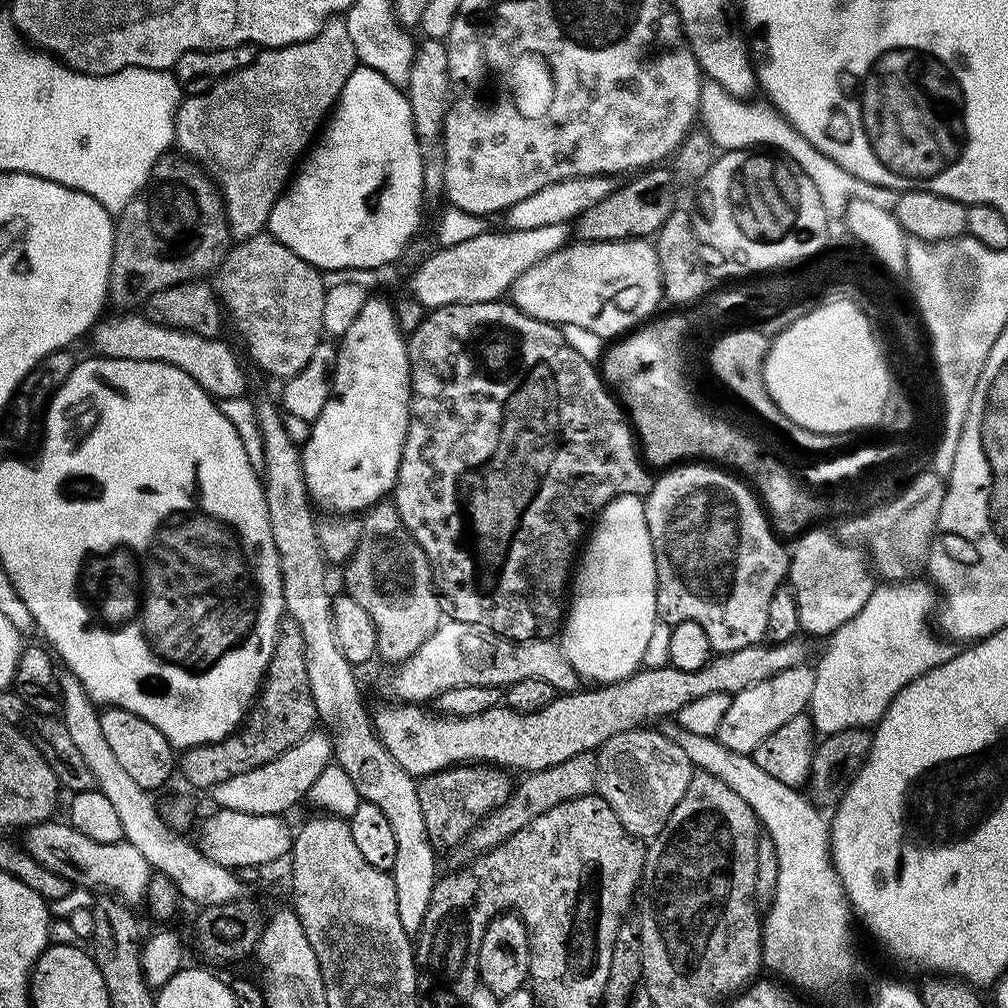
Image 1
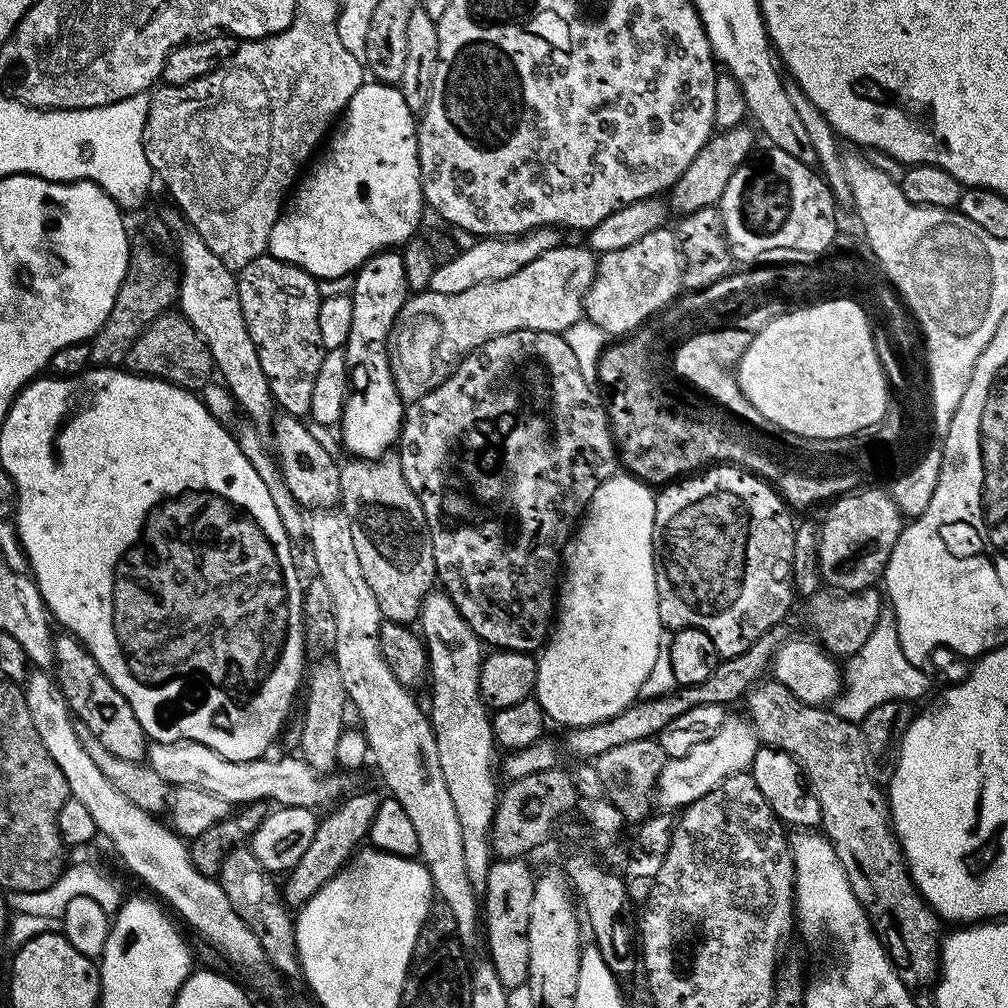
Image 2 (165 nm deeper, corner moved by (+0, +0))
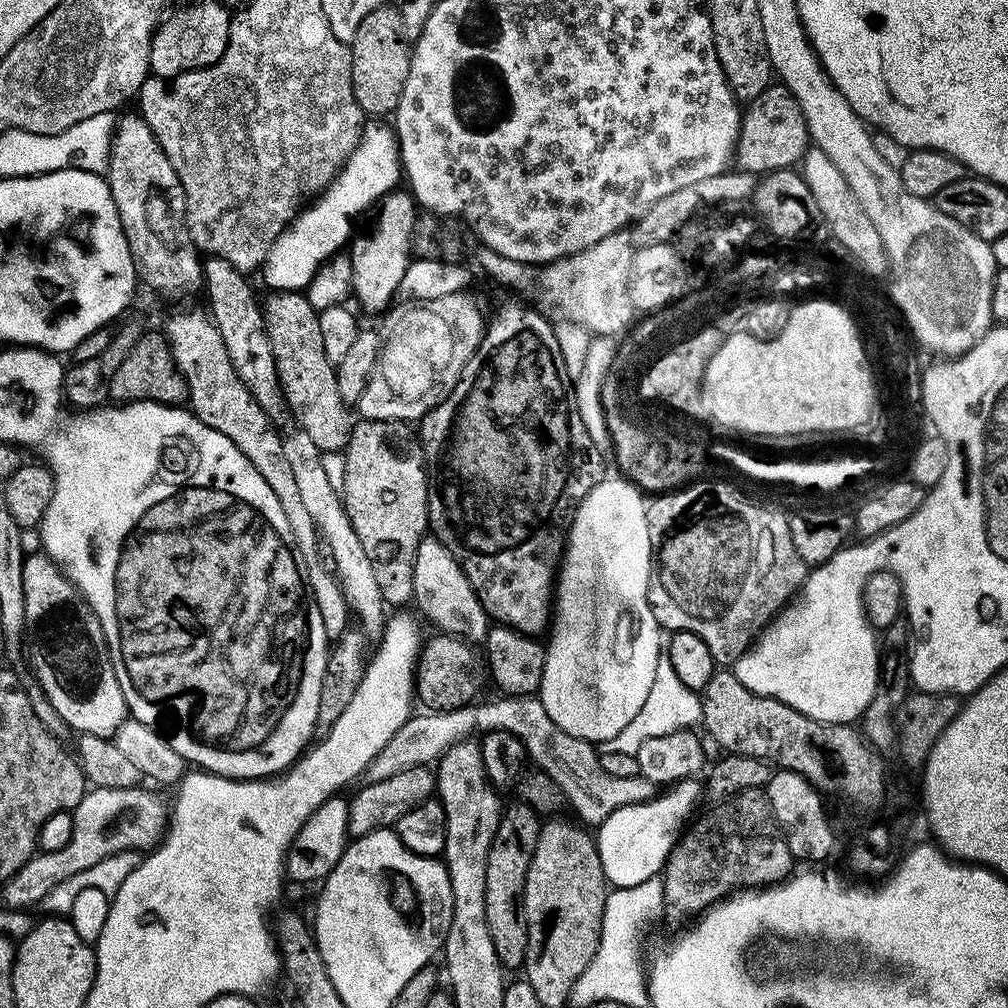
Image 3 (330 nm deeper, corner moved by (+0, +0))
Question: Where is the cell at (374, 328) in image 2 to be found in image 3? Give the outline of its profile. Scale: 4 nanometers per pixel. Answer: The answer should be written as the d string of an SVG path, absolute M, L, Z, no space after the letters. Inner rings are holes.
M400 191L387 192L378 201L371 213L372 228L366 229L361 236L359 233L350 244L354 300L368 312L383 313L397 299L402 274L406 274L414 252L412 235L416 230L418 205L407 191Z

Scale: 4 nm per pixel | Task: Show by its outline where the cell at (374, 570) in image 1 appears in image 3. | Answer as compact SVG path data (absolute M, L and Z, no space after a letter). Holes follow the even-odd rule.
M357 419L343 454L346 458L346 478L342 489L344 509L352 519L358 542L362 542L366 550L366 558L370 558L374 566L378 590L385 605L409 603L414 590L414 558L429 531L428 468L424 464L424 451L417 429L407 420Z

